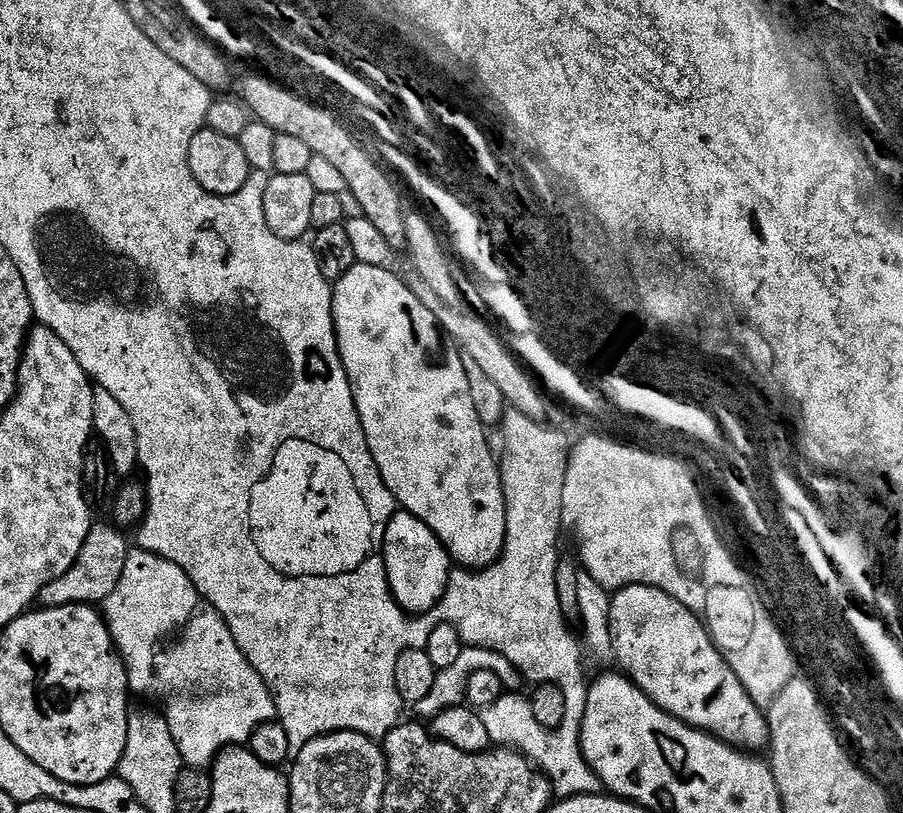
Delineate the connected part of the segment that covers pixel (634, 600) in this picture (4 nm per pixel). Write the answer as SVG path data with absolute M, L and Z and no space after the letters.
M635 584L629 588L621 588L610 600L608 629L612 635L612 652L614 653L614 657L616 656L617 662L621 664L619 667L627 673L632 683L637 684L662 711L670 713L671 716L678 718L691 728L701 728L703 732L711 732L712 735L719 737L720 740L724 740L726 743L741 750L760 750L756 748L767 749L769 747L770 731L768 729L768 718L765 709L761 705L756 704L754 698L748 693L746 686L738 678L738 674L734 674L732 667L725 662L724 655L716 647L716 642L713 640L711 632L705 628L704 621L682 602L678 602L673 596L666 594L662 589L655 588L654 586Z

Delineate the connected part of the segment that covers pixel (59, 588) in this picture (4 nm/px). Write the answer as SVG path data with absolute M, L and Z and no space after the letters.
M93 523L90 534L86 534L86 542L82 542L82 550L74 566L70 566L70 570L66 570L62 578L54 578L54 582L40 591L38 600L43 607L57 608L71 604L100 606L114 592L114 586L118 586L118 578L122 578L122 566L126 564L130 545L124 537L127 535L115 523L107 523Z

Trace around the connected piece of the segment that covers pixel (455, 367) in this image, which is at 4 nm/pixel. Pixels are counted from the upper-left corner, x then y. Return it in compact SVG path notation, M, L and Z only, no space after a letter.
M358 262L341 280L335 281L332 309L334 310L338 350L342 358L342 366L350 378L358 418L362 422L362 430L366 434L368 449L374 456L374 462L377 463L378 470L381 471L390 494L403 511L414 514L422 522L426 522L426 526L430 526L430 530L434 530L434 534L444 544L444 549L447 550L457 565L463 566L465 569L490 567L503 554L507 532L507 504L500 477L498 456L495 451L492 453L492 448L488 445L488 436L480 429L480 412L476 409L478 397L470 392L469 379L466 378L466 369L462 364L459 351L452 347L453 349L444 348L440 352L442 329L437 324L435 315L430 310L426 310L426 306L411 293L411 290L396 272L395 274L387 272L386 269L379 268L376 264Z

